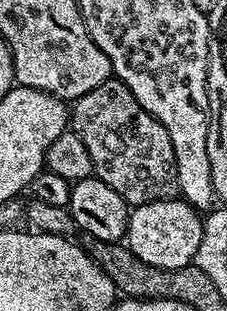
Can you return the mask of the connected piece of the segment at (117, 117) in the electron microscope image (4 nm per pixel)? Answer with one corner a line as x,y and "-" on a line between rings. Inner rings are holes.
116,76
72,103
71,130
91,152
94,175
115,188
130,207
178,197
175,148
171,148
167,128
135,100
131,88

